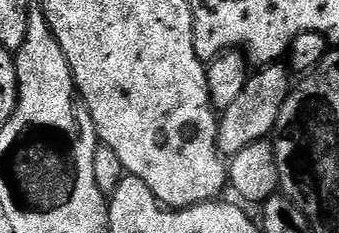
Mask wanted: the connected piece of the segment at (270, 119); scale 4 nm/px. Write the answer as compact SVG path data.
M281 62L264 65L250 75L247 86L243 86L239 98L235 98L235 103L227 106L227 110L220 113L217 125L217 147L220 148L222 157L231 158L239 154L239 150L247 150L247 146L272 137L279 114L285 105L285 99L291 91L289 76L291 77L290 69Z

